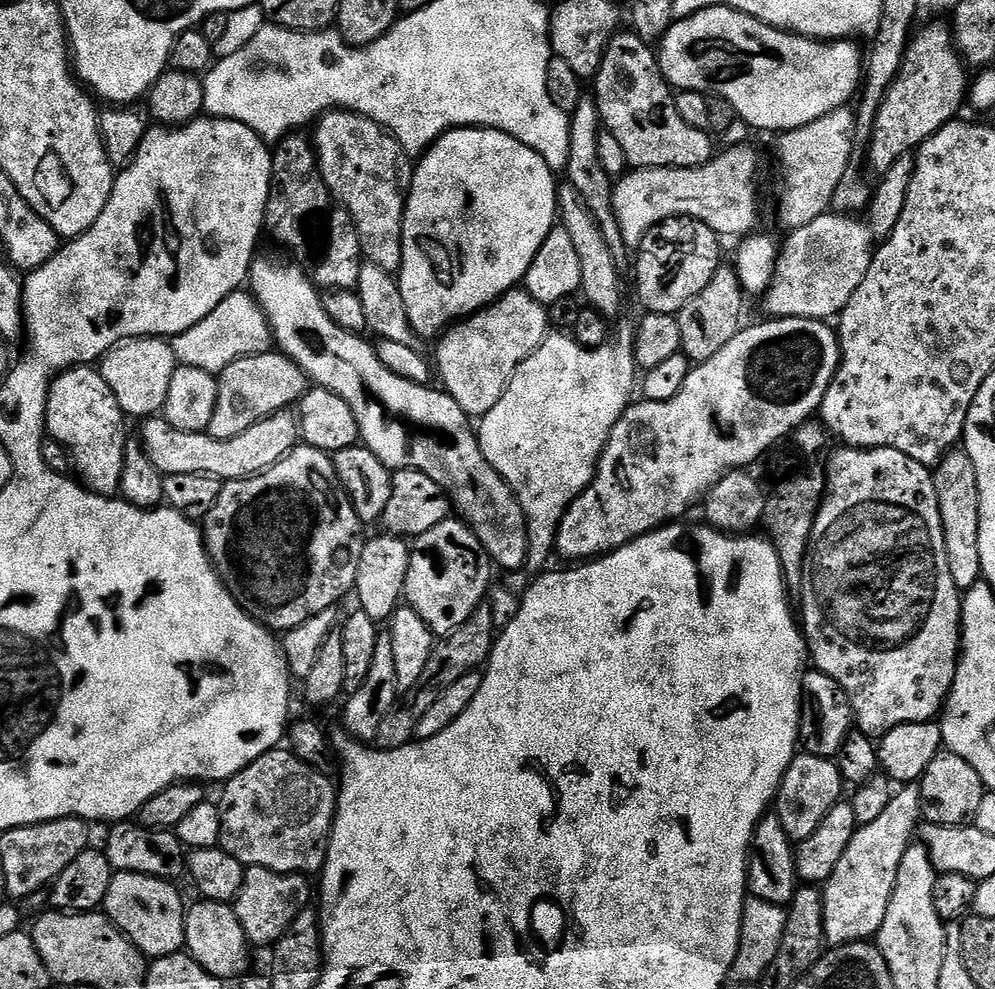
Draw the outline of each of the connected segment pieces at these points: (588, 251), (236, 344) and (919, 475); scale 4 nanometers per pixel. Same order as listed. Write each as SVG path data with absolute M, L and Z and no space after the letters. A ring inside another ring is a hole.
M567 182L559 185L556 207L559 223L566 230L566 234L570 234L570 239L574 241L574 251L578 253L578 267L582 269L580 292L583 299L609 322L619 321L620 307L624 304L624 292L620 289L620 274L616 270L618 261L610 254L610 246L606 246L606 238L602 238L602 230L594 214L590 214L590 210L582 202L578 190L574 190L574 186Z
M240 289L227 295L202 322L173 337L170 343L179 365L193 366L218 376L240 357L273 351L275 333L255 297L249 291Z
M840 446L837 449L837 452L828 460L824 501L820 504L812 531L810 560L814 567L810 572L810 586L805 587L802 592L802 597L804 596L802 631L806 641L807 655L810 657L811 663L812 660L816 663L813 664L815 671L834 678L834 682L838 682L838 686L842 686L842 690L848 695L855 727L866 736L879 738L894 726L902 726L906 722L936 720L941 715L948 694L952 691L952 683L956 677L956 664L960 660L962 592L956 587L954 578L950 575L950 562L946 558L946 542L942 530L933 469L914 462L914 458L902 454L902 450L893 448Z

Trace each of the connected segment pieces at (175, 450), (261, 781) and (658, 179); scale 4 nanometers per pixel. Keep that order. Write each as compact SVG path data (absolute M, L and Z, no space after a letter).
M288 410L275 412L270 418L250 426L250 430L238 434L238 438L226 438L225 440L209 436L207 432L174 430L174 426L170 426L160 414L147 417L141 424L144 425L140 428L139 443L143 444L144 452L150 458L150 462L154 462L156 469L164 473L165 476L170 474L206 474L207 476L217 476L218 479L225 482L244 480L248 476L257 476L259 472L264 472L270 466L277 464L281 458L297 447L300 440L300 426L297 417Z
M277 746L262 754L262 758L250 762L223 785L224 793L218 799L222 814L219 847L250 868L262 866L275 872L319 873L328 857L332 824L336 821L338 788L328 780L331 779L325 773L306 766L306 762L299 760L287 747Z
M740 144L737 148L728 148L724 153L713 155L711 160L707 160L701 168L632 168L624 173L615 181L612 190L612 201L614 202L614 214L618 218L618 226L622 230L622 238L629 249L639 249L642 238L654 226L661 224L666 218L671 216L688 216L691 220L701 220L706 226L710 226L710 230L714 230L717 236L727 238L727 236L747 237L749 234L755 233L756 228L756 152L746 145Z

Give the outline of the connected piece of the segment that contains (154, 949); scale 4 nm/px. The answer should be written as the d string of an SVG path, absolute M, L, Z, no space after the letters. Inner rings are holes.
M116 872L110 882L110 890L106 890L106 898L102 905L103 915L111 920L112 925L118 929L138 951L145 957L172 956L184 948L184 914L186 903L180 897L177 885L170 880L163 880L157 876L134 874L133 872Z

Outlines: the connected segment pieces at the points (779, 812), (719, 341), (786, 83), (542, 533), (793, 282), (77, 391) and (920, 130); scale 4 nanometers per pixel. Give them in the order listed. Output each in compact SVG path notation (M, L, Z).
M801 751L790 762L776 791L774 815L780 819L782 830L786 830L792 841L805 840L814 834L814 830L818 830L818 826L822 826L822 818L830 814L832 807L841 803L840 791L845 791L845 788L844 779L840 777L840 765L835 759Z
M721 263L718 270L714 270L714 278L710 278L710 283L703 288L702 294L694 294L686 306L676 316L678 330L682 330L682 346L680 351L692 361L693 365L704 364L730 338L734 338L740 333L744 320L744 300L746 293L742 282L738 278L735 267L731 263Z
M703 8L701 12L677 19L672 23L670 30L666 30L666 34L660 39L658 59L660 62L660 72L666 78L666 82L672 85L673 89L681 92L703 92L708 96L720 96L734 106L737 117L743 122L745 120L750 127L757 128L760 132L783 134L798 130L810 122L818 122L818 118L826 118L826 114L830 114L834 110L853 103L854 97L862 88L862 48L860 52L860 48L856 44L859 43L852 40L833 40L831 42L811 40L809 36L797 36L794 32L783 32L781 28L770 26L750 14L742 14L733 8Z
M621 323L619 325L621 328L617 332L615 329L614 332L615 339L616 336L620 339L620 348L612 348L611 343L603 344L601 348L584 348L568 334L549 334L545 336L543 342L538 346L538 350L534 350L534 354L530 354L530 358L526 358L526 362L522 362L522 366L518 366L518 370L514 370L514 374L506 386L506 394L502 394L502 398L498 398L494 410L490 410L485 416L479 417L478 435L482 454L486 458L486 462L490 462L490 466L494 466L494 470L498 470L501 478L512 487L512 493L516 495L516 501L519 502L524 511L524 521L528 527L526 564L529 564L532 568L541 567L540 569L543 569L545 567L543 564L547 562L548 555L550 557L553 555L556 547L556 531L566 514L566 510L591 486L592 480L596 477L596 467L600 464L600 455L604 453L609 434L614 430L616 423L619 422L622 413L626 411L629 404L633 403L632 391L635 393L638 388L638 369L634 351L636 334L631 323L629 325L623 324Z
M825 214L807 226L793 228L788 241L781 243L774 278L762 297L772 318L806 318L831 321L850 302L854 290L862 286L874 255L874 241L867 223L852 214Z
M95 367L69 368L68 371L61 372L53 380L48 391L48 405L46 406L47 435L70 450L75 475L79 477L88 491L95 492L98 496L112 498L120 492L126 443L124 423L126 423L126 417L124 411L118 406L118 398L114 398L114 390L110 390L110 386L106 386L106 378L102 378L102 374Z
M933 19L913 35L900 73L880 103L870 133L872 145L868 148L868 160L876 174L890 170L898 158L915 153L942 126L957 119L961 115L960 107L966 104L970 92L969 69L956 47L953 29L942 21Z

